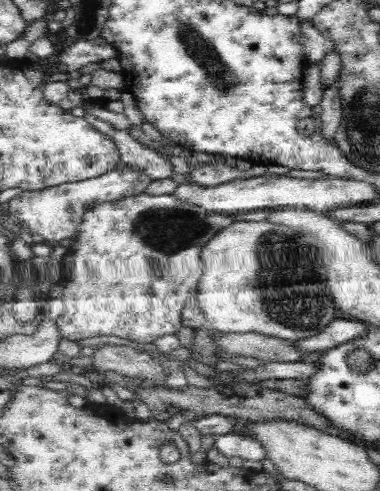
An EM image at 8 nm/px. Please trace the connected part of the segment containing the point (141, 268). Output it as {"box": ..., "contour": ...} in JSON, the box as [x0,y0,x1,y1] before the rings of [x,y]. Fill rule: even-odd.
{"box":[53,194,234,345],"contour":[[[140,194],[104,202],[91,209],[83,217],[64,257],[64,282],[72,288],[72,300],[64,300],[62,315],[53,322],[60,329],[61,338],[76,341],[90,336],[122,336],[144,345],[166,334],[175,334],[181,327],[181,310],[185,302],[194,299],[197,294],[203,272],[200,259],[202,246],[232,221],[234,216],[208,213],[202,208],[184,205],[176,201],[172,194]],[[154,280],[166,282],[165,296],[152,295],[150,284]]]}

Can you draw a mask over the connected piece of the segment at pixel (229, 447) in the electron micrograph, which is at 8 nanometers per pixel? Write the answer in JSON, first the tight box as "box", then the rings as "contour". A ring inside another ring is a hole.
{"box":[212,432,262,460],"contour":[[[236,432],[219,434],[214,438],[212,448],[226,458],[243,458],[246,460],[262,460],[262,447],[249,437],[241,436]]]}

